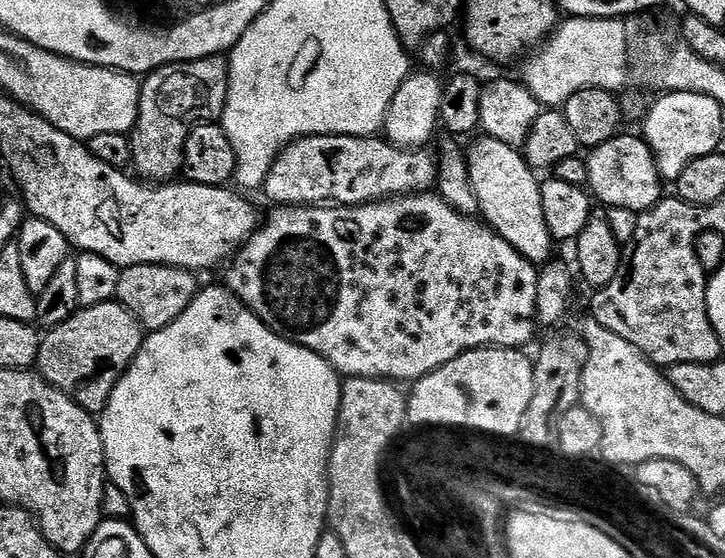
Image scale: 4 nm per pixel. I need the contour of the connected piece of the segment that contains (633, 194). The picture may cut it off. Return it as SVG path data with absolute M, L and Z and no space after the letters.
M639 135L615 136L610 142L602 142L602 146L591 149L586 159L588 161L587 187L601 205L608 208L626 206L626 210L634 210L639 214L648 208L653 208L662 198L660 192L662 177L655 156L647 142Z

